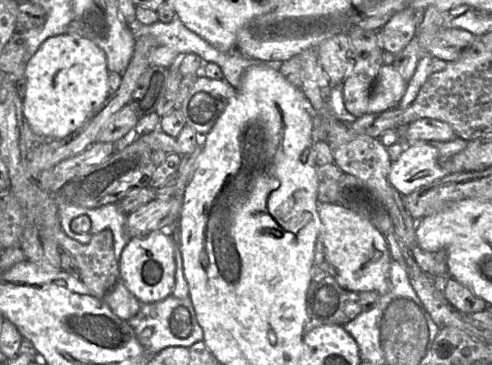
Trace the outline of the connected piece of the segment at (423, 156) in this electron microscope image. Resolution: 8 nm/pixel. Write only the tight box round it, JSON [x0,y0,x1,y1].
[389,142,446,195]

